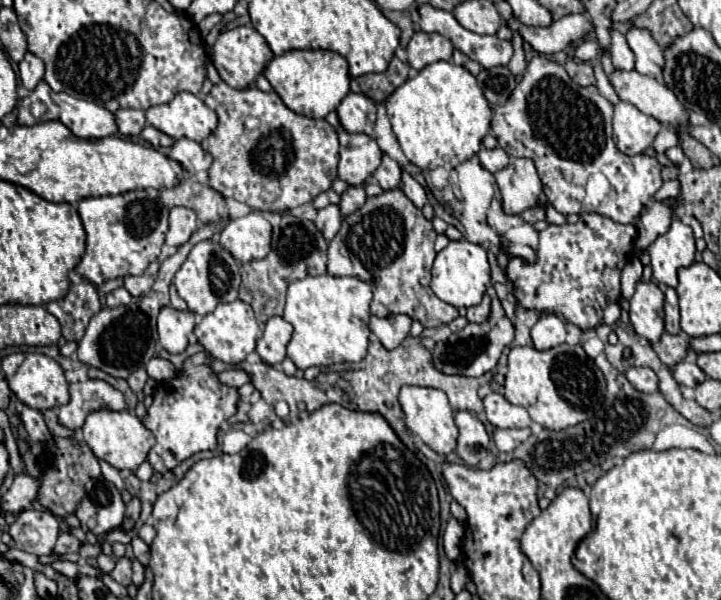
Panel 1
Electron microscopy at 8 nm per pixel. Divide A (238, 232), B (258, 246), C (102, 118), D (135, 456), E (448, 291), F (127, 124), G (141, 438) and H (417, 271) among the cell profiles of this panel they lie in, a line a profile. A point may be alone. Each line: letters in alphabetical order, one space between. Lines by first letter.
A B
C
D G
E
F
H

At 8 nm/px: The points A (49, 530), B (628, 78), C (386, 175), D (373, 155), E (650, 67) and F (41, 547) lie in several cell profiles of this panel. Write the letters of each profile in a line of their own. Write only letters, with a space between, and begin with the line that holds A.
A F
B
C
D
E

